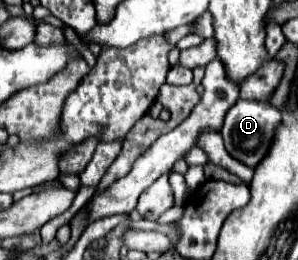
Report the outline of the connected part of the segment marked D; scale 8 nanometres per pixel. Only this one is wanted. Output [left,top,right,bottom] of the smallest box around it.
[224,99,282,167]

